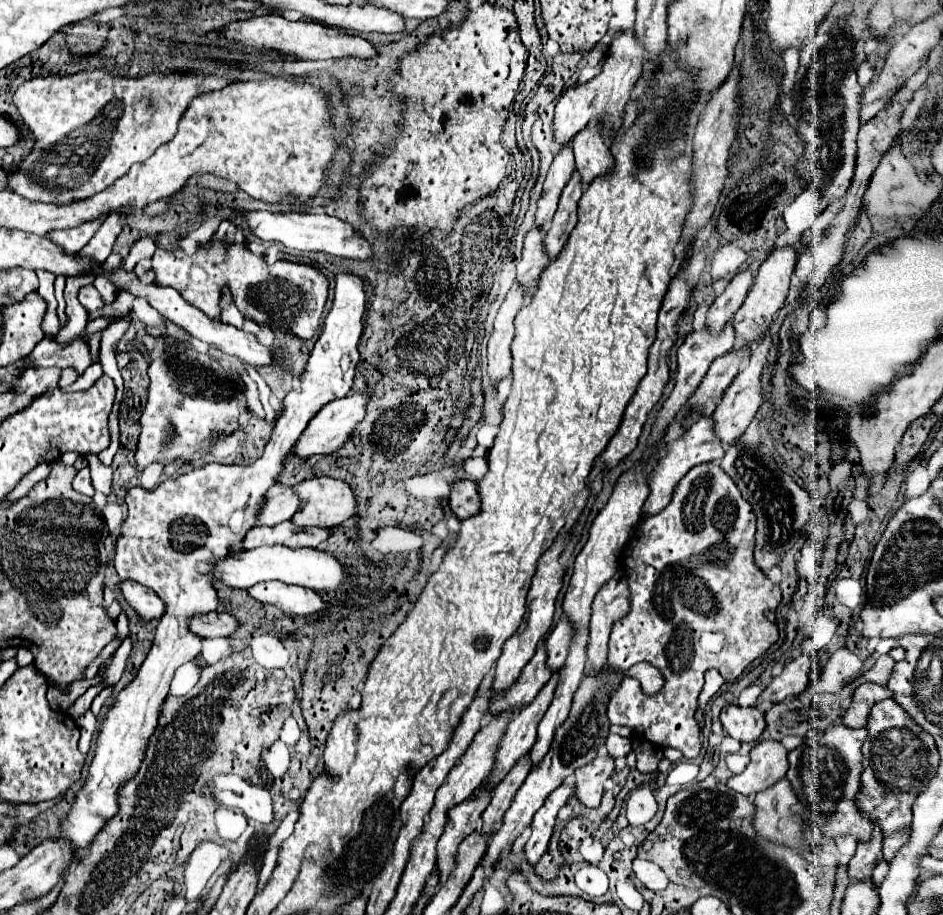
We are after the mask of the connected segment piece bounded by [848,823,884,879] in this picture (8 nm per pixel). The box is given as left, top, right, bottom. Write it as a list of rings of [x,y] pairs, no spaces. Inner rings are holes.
[[[876,823],[874,829],[872,829],[870,839],[858,843],[856,855],[852,857],[852,861],[848,865],[850,879],[870,879],[872,877],[874,865],[882,859],[882,839],[884,839],[882,829]]]

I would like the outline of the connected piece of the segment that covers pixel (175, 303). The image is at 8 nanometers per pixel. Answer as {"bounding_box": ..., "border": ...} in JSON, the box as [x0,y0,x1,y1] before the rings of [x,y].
{"bounding_box":[112,269,276,367],"border":[[[124,269],[114,271],[114,273],[112,273],[112,281],[114,281],[114,285],[116,285],[120,291],[122,291],[122,289],[128,289],[128,291],[134,293],[136,297],[148,297],[148,303],[150,303],[160,315],[168,317],[172,323],[182,325],[192,337],[198,337],[198,339],[202,339],[202,341],[206,341],[206,343],[210,343],[210,345],[216,345],[216,347],[222,349],[224,353],[236,355],[236,357],[240,357],[242,361],[250,363],[252,367],[268,367],[268,365],[274,365],[276,357],[274,357],[274,351],[272,351],[270,347],[258,343],[258,339],[256,339],[254,335],[250,335],[250,333],[244,333],[244,331],[236,329],[236,327],[224,325],[224,323],[220,323],[220,321],[212,321],[212,319],[210,319],[208,315],[204,315],[200,309],[196,309],[194,305],[186,303],[186,301],[182,299],[182,295],[180,295],[176,289],[170,289],[170,287],[156,287],[156,285],[144,285],[144,283],[140,283],[140,281],[136,279],[134,273],[126,273]]]}

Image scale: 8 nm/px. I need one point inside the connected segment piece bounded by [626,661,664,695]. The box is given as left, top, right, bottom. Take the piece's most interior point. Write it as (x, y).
(650, 679)

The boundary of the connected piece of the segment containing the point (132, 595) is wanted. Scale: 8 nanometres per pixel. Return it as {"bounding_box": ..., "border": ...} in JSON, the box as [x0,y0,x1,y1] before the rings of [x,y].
{"bounding_box":[120,581,166,621],"border":[[[126,581],[120,587],[122,587],[122,595],[128,599],[128,603],[136,609],[136,613],[142,619],[152,621],[152,619],[160,619],[164,615],[166,605],[152,589],[144,587],[144,585],[136,585],[132,581]]]}

